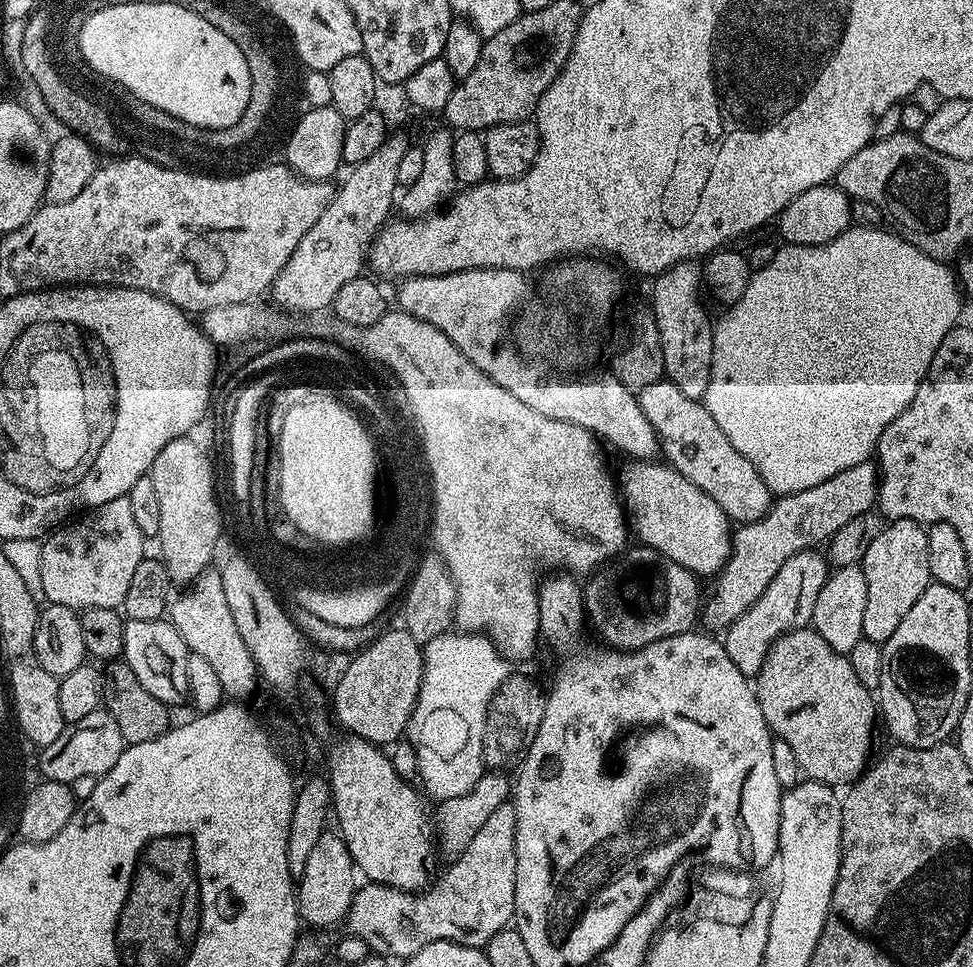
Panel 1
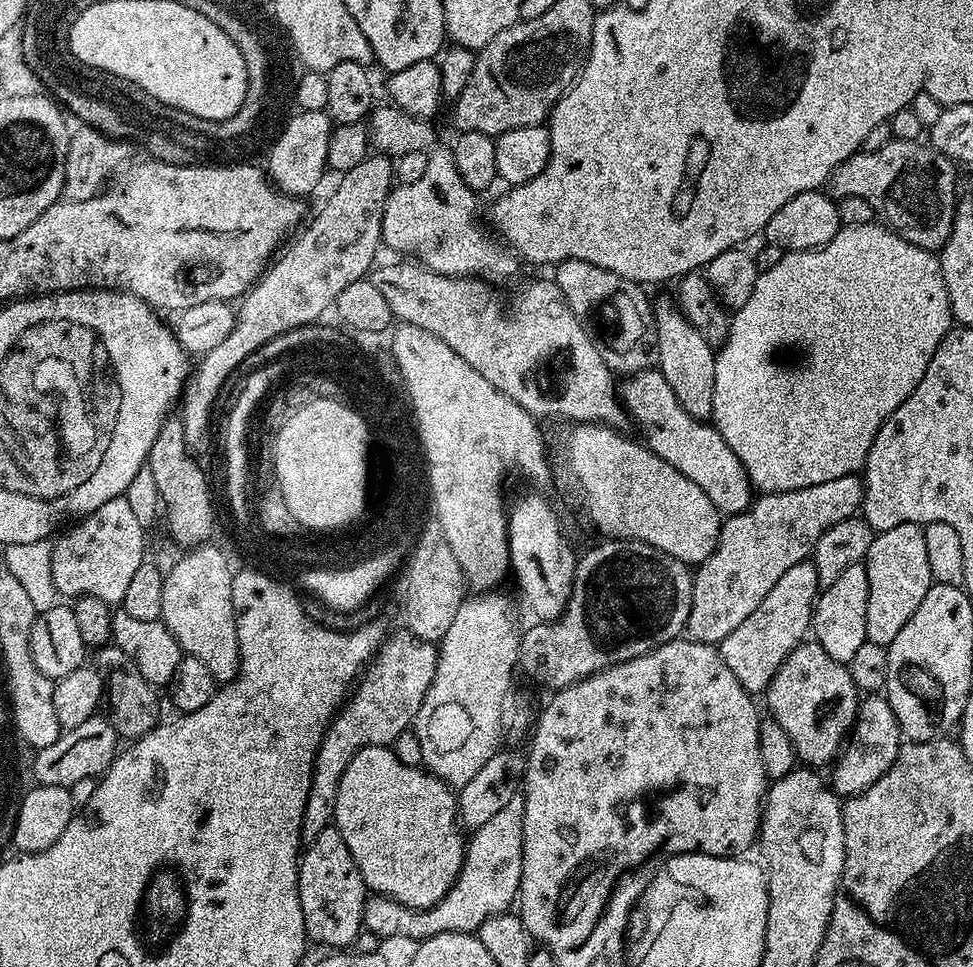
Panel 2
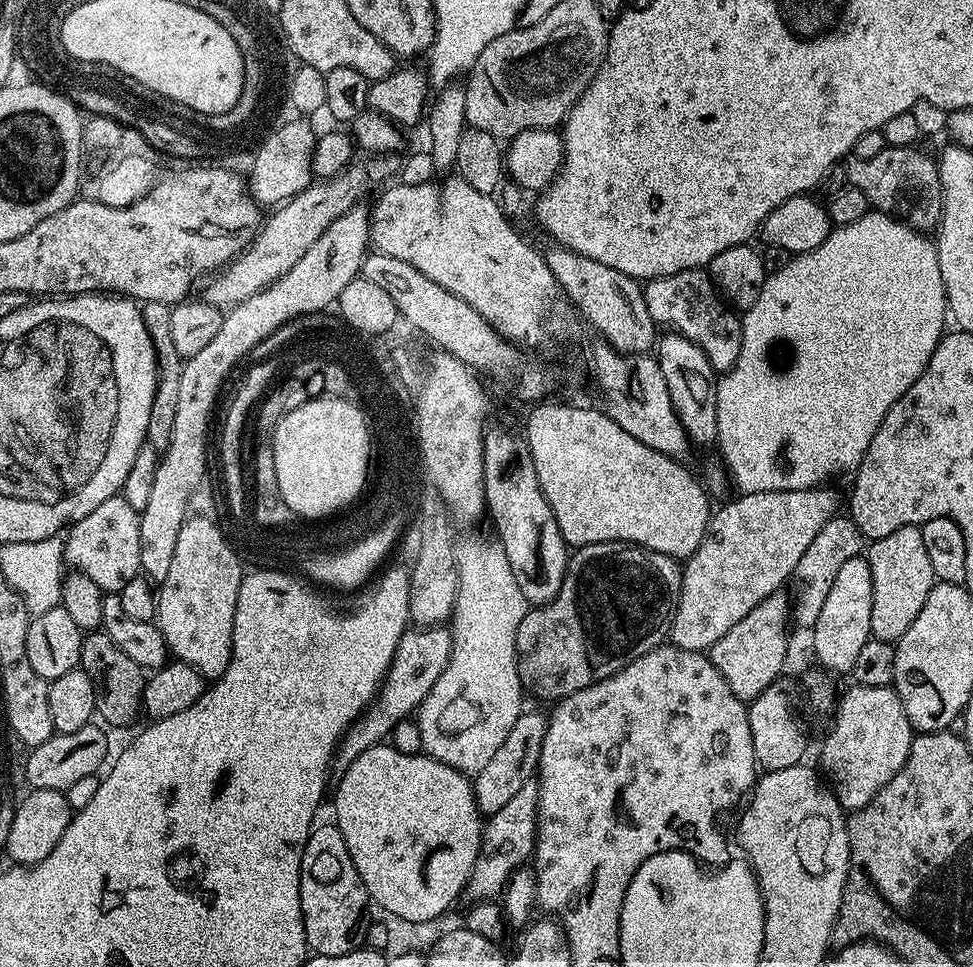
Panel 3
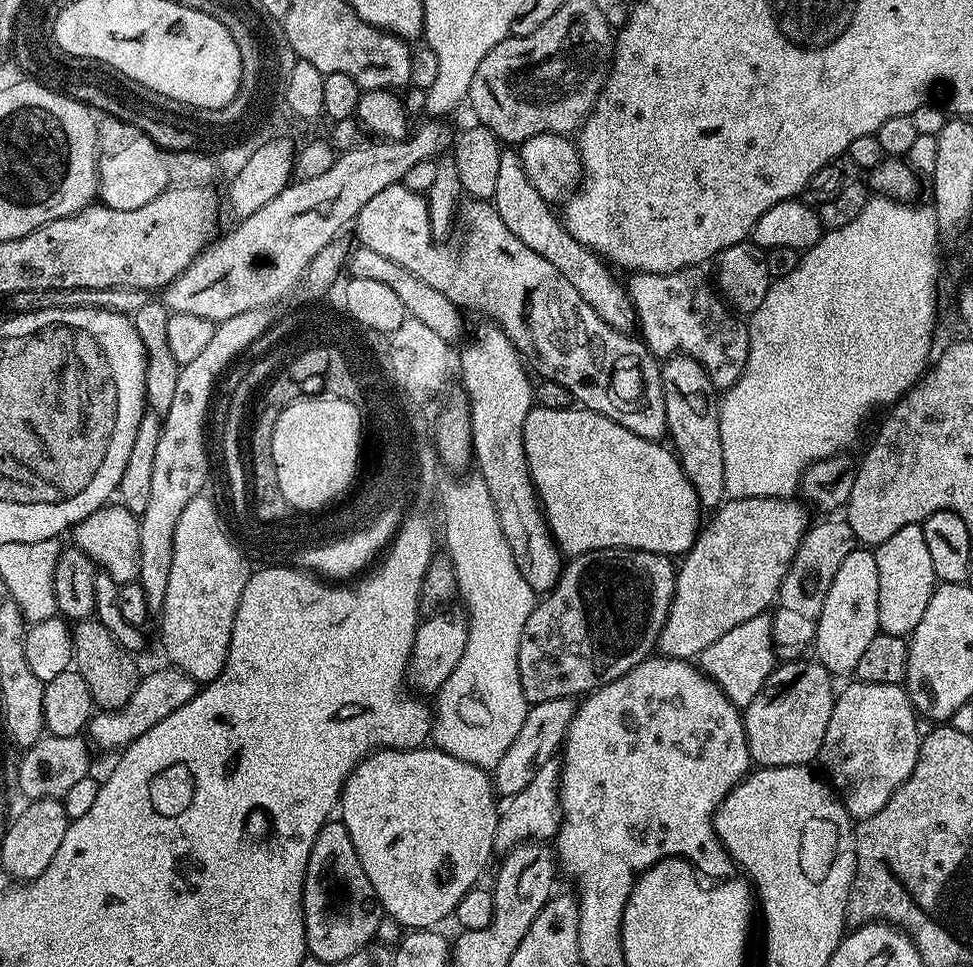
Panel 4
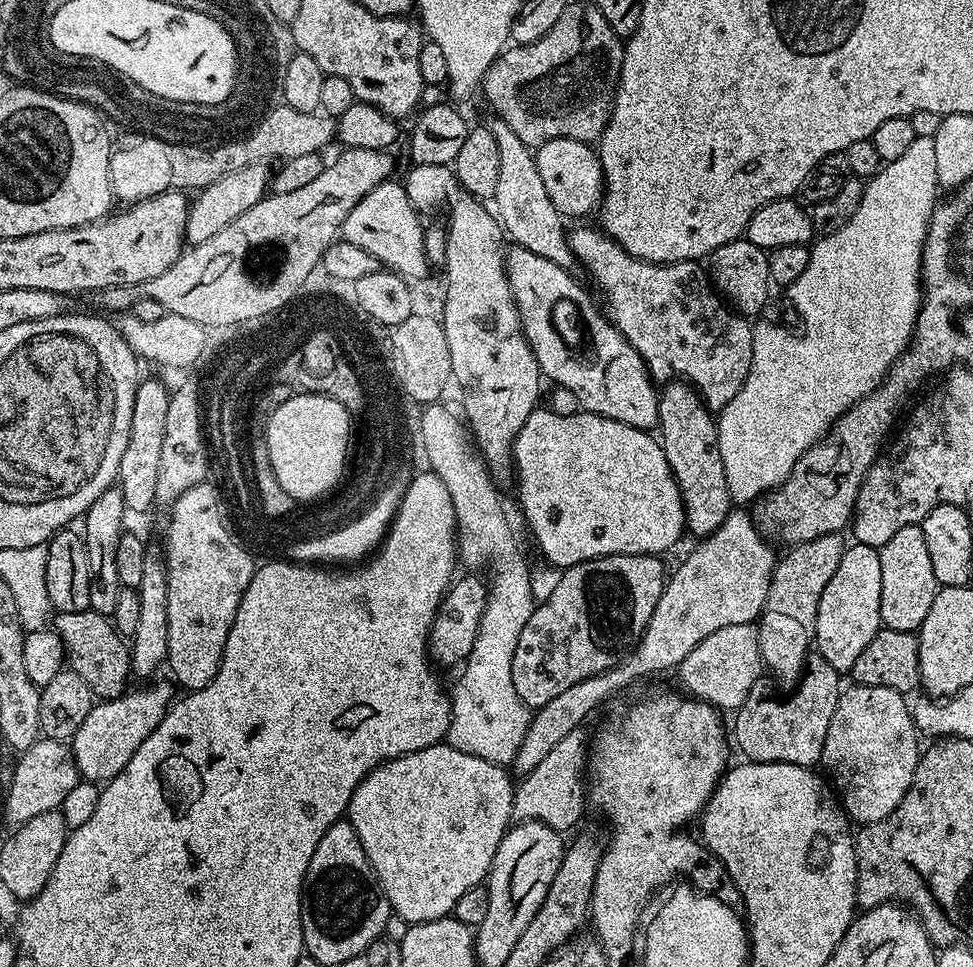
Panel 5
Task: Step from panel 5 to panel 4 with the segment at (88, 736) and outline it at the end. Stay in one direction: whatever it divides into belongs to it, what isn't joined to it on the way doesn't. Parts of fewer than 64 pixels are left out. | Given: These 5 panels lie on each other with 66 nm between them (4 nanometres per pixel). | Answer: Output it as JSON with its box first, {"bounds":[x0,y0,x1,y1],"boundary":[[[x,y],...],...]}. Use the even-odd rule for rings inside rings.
{"bounds":[86,667,198,749],"boundary":[[[163,667],[157,672],[150,673],[149,676],[148,673],[141,675],[140,684],[134,690],[134,694],[130,694],[130,702],[126,702],[126,706],[122,706],[117,712],[97,711],[93,715],[88,722],[86,732],[95,747],[97,744],[100,748],[123,749],[142,734],[146,734],[146,730],[150,730],[150,726],[158,726],[158,722],[162,722],[162,718],[174,714],[174,710],[178,710],[178,706],[186,706],[186,702],[190,702],[196,697],[198,691],[196,681],[189,678],[184,672],[178,671],[177,668]]]}

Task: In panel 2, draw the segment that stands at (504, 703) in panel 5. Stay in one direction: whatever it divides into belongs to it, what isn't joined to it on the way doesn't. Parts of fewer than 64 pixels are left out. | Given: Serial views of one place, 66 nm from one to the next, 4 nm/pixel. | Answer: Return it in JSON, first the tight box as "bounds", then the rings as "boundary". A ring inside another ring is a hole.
{"bounds":[414,596,520,790],"boundary":[[[492,596],[486,600],[465,601],[458,614],[454,617],[444,637],[438,641],[438,651],[436,653],[436,669],[434,670],[434,682],[430,682],[430,690],[426,690],[426,698],[422,702],[422,706],[418,710],[414,721],[414,735],[418,738],[418,756],[421,756],[423,767],[427,769],[431,775],[443,780],[445,784],[453,789],[459,790],[464,787],[466,782],[470,782],[470,778],[474,778],[474,774],[478,774],[478,770],[482,770],[482,766],[486,766],[488,759],[495,754],[501,747],[500,732],[502,736],[502,719],[504,713],[504,702],[509,699],[510,692],[508,687],[512,684],[512,671],[517,671],[518,661],[520,659],[520,636],[518,628],[512,625],[512,616],[508,613],[508,604],[498,597]]]}

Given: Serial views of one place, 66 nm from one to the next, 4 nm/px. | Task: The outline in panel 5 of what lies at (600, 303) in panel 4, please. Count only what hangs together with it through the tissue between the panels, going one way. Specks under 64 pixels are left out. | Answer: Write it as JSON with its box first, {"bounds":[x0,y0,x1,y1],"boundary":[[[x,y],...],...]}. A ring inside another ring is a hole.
{"bounds":[490,118,574,269],"boundary":[[[498,118],[490,124],[494,138],[498,142],[498,186],[494,190],[491,203],[496,204],[494,215],[507,239],[513,245],[530,250],[530,254],[538,254],[558,266],[571,269],[574,264],[572,247],[568,244],[569,233],[564,232],[565,217],[550,202],[550,194],[546,194],[546,186],[538,175],[538,166],[533,149],[506,126]]]}

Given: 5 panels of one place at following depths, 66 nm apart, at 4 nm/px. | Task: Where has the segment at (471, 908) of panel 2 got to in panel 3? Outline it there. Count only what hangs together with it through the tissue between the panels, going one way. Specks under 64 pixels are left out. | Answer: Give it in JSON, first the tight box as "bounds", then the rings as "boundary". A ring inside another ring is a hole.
{"bounds":[467,786,536,902],"boundary":[[[529,786],[518,790],[518,794],[502,806],[502,810],[487,817],[480,837],[480,852],[468,878],[467,895],[472,895],[472,900],[476,902],[495,901],[504,892],[512,873],[525,863],[527,856],[529,859],[533,855],[535,838],[536,789]]]}

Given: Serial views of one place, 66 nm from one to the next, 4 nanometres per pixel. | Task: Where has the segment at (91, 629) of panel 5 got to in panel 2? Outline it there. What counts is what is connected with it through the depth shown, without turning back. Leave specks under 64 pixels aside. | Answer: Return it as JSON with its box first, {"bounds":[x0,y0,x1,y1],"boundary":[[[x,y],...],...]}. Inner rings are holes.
{"bounds":[95,646,161,742],"boundary":[[[105,646],[99,649],[95,656],[95,667],[104,677],[103,703],[106,705],[106,719],[110,722],[110,726],[116,731],[117,737],[124,739],[125,736],[125,741],[128,742],[145,736],[161,719],[160,704],[156,701],[157,689],[138,670],[132,656],[120,648]]]}

